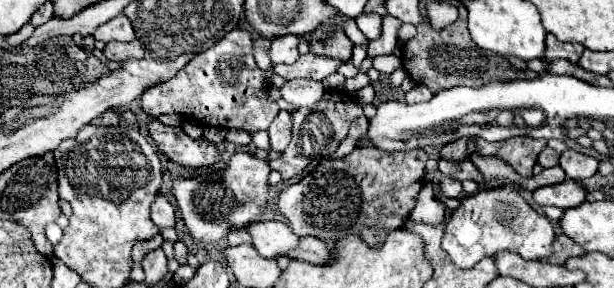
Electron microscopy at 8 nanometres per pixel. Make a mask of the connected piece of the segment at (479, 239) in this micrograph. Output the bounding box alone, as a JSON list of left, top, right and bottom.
[442,185,552,269]

